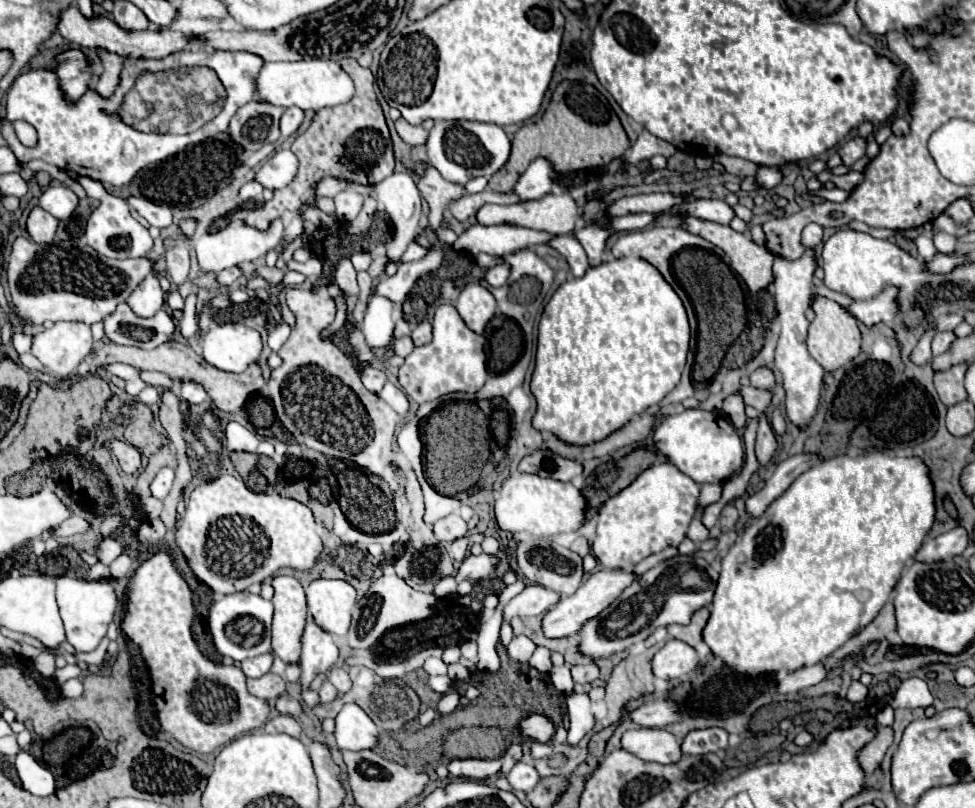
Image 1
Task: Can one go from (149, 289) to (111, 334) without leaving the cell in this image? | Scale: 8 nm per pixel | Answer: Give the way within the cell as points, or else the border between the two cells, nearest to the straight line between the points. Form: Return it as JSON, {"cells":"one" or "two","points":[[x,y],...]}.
{"cells":"two","points":[[125,302],[129,306],[129,309],[131,309],[131,311],[136,316],[141,316],[143,319],[153,318],[161,309],[166,308]]}

